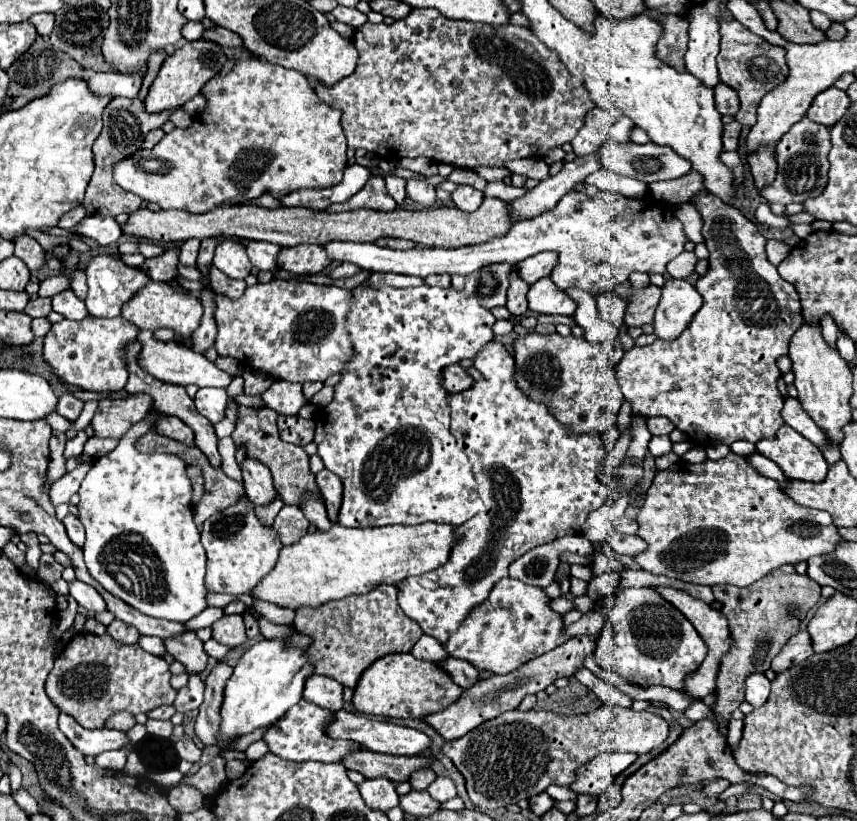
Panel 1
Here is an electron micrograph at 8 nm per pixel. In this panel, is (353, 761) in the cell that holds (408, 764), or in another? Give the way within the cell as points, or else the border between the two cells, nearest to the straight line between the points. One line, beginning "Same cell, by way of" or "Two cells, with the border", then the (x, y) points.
Same cell, by way of (380, 758)

